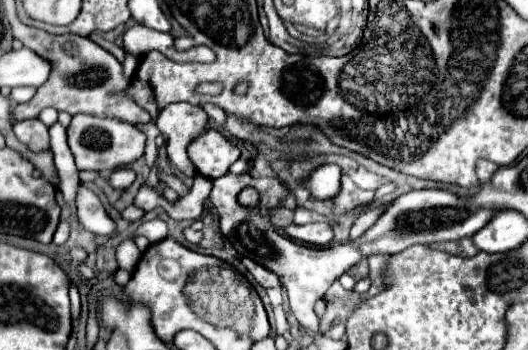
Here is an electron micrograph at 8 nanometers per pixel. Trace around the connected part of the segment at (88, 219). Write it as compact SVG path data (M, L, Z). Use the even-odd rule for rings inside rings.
M80 185L76 205L78 205L78 219L84 225L84 229L88 229L94 235L112 235L114 221L106 215L100 199L88 187Z

